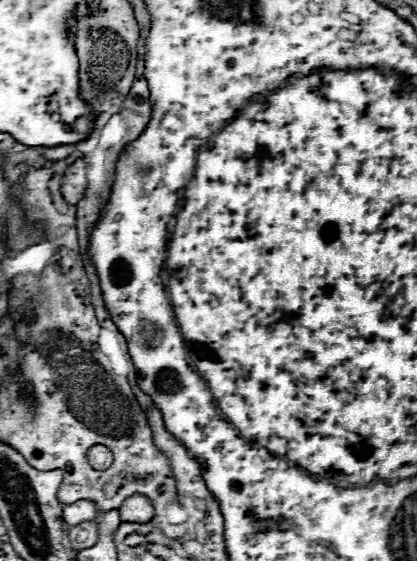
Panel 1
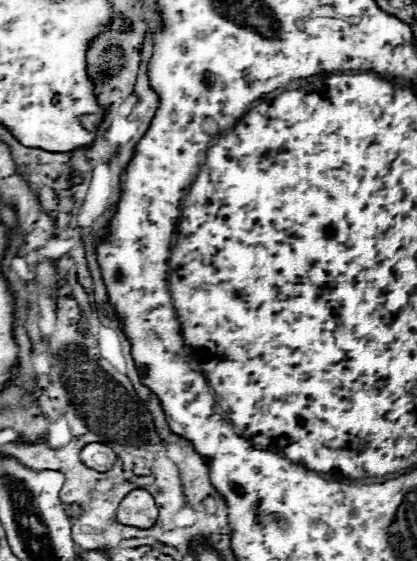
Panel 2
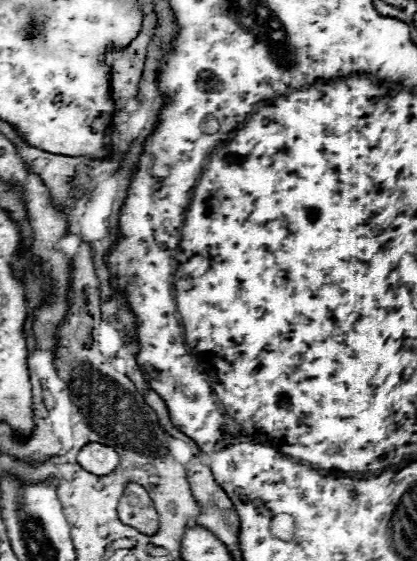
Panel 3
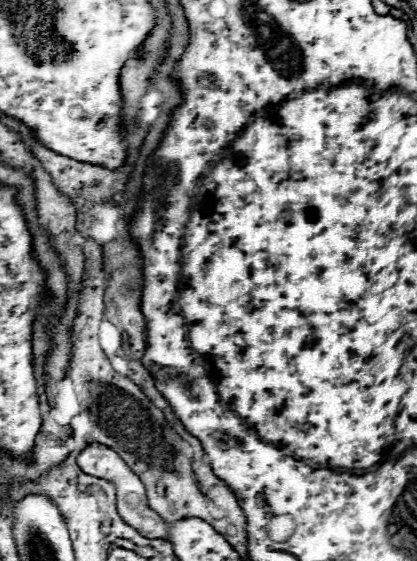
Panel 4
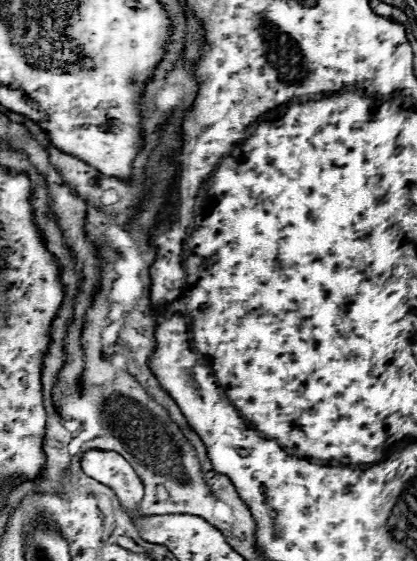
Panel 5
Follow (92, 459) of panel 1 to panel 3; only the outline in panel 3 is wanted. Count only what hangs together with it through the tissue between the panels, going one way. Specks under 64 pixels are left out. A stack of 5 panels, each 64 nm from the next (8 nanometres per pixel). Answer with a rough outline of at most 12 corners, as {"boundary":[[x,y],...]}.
{"boundary":[[86,444],[78,454],[84,470],[110,474],[120,458],[114,448]]}

